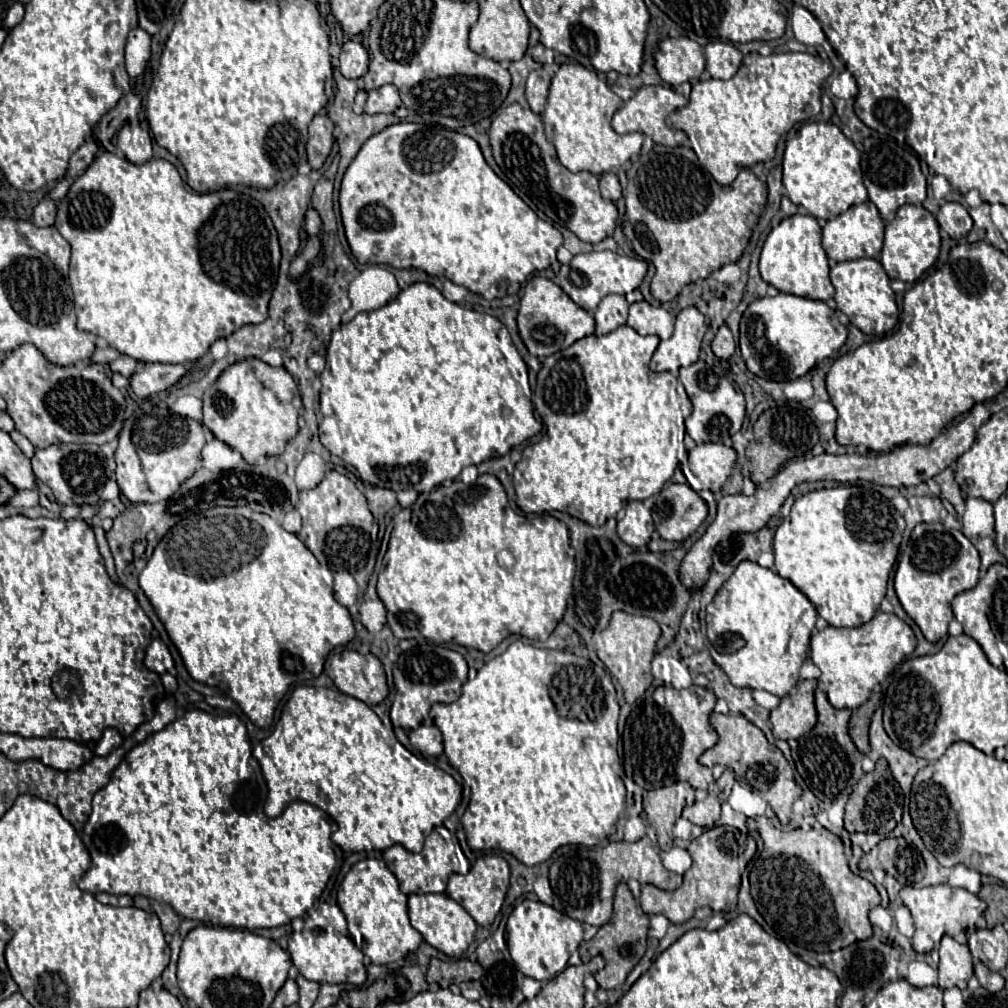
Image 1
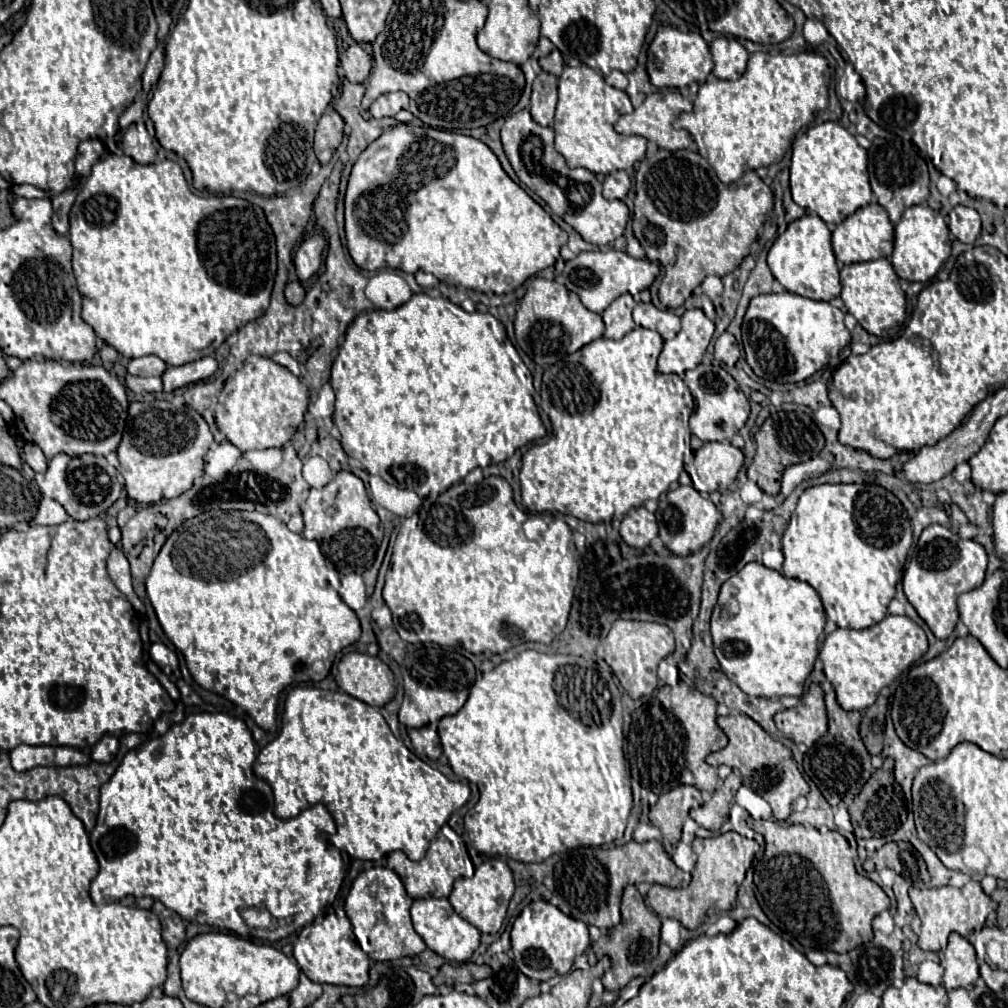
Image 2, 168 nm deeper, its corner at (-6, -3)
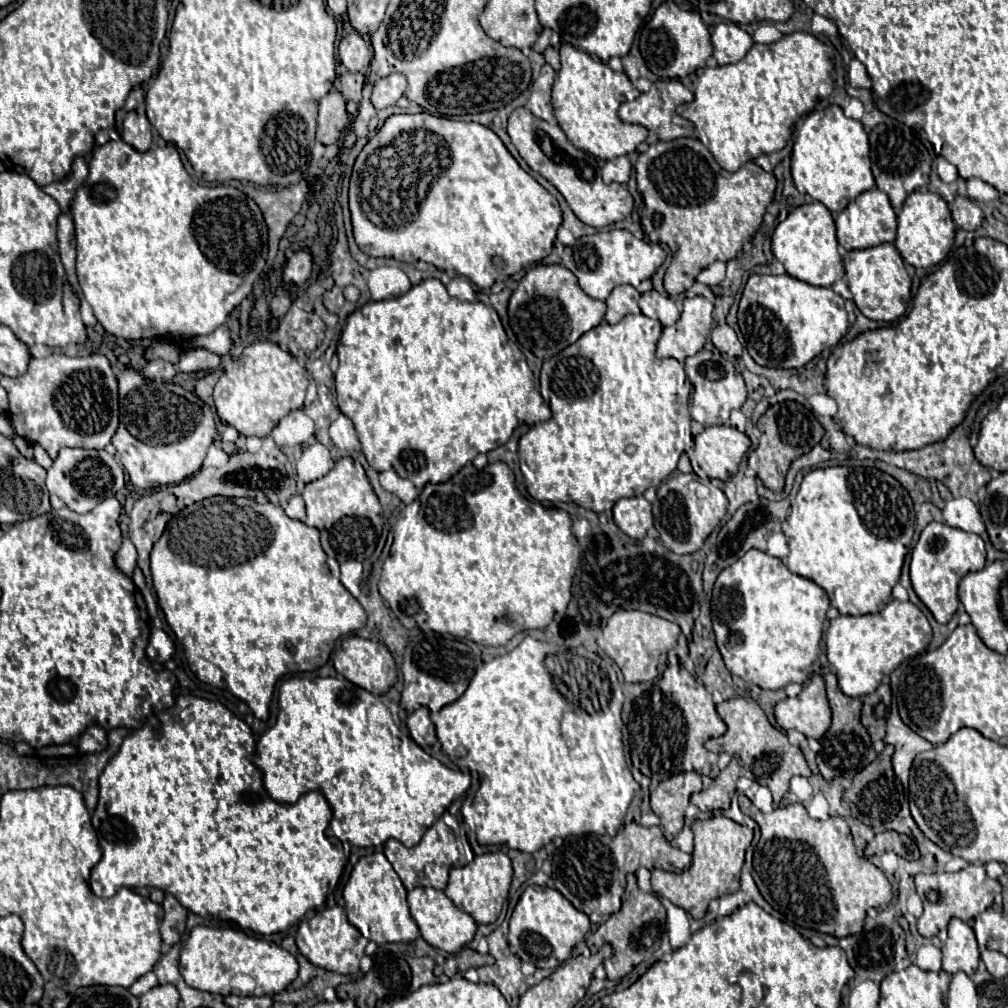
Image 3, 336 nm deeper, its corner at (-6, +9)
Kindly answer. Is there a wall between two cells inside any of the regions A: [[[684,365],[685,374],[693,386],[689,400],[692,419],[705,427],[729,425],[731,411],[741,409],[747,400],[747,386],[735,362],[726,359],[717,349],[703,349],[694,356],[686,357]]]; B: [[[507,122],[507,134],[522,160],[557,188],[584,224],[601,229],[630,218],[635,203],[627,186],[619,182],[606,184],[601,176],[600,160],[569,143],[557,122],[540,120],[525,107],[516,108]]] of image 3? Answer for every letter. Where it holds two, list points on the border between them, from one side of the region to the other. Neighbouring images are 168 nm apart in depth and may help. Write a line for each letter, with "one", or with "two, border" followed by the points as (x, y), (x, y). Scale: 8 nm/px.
A: one
B: one

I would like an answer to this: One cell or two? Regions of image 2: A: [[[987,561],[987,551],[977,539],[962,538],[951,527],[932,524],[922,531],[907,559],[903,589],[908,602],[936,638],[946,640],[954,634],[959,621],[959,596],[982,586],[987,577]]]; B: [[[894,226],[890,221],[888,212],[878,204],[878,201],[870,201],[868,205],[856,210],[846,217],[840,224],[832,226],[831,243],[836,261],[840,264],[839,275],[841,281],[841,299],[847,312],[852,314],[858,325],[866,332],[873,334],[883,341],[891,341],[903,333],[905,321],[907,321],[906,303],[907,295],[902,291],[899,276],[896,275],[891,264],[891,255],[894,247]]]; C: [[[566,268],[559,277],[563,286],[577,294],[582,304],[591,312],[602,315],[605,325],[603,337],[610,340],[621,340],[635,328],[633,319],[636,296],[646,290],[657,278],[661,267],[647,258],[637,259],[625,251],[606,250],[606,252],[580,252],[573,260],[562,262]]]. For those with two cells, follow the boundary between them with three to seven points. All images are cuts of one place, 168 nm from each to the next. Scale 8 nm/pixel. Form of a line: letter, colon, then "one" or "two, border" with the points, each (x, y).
A: one
B: two, border (890, 259), (878, 257), (840, 266)
C: two, border (632, 296), (627, 292), (622, 293), (601, 313)

